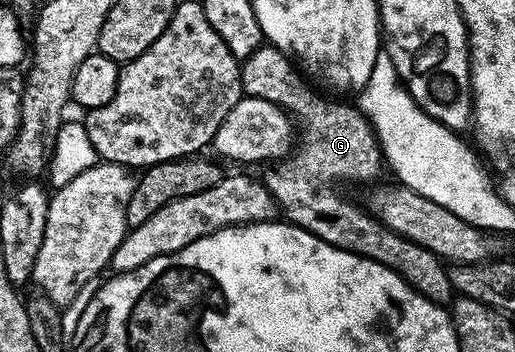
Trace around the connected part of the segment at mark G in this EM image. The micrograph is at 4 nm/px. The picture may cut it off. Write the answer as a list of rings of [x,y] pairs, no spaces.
[[[263,45],[259,49],[255,49],[255,53],[251,53],[243,60],[241,63],[241,89],[246,96],[254,95],[288,109],[299,124],[299,146],[288,157],[274,162],[268,168],[270,171],[263,176],[265,187],[277,200],[280,214],[293,226],[303,227],[315,237],[319,237],[339,249],[387,265],[387,269],[399,273],[399,277],[403,277],[403,281],[407,281],[407,285],[411,285],[432,303],[448,304],[454,298],[455,292],[449,280],[449,267],[442,259],[435,253],[423,249],[423,245],[415,245],[415,241],[395,233],[389,227],[384,227],[376,217],[369,214],[364,206],[356,207],[351,200],[344,199],[333,188],[332,179],[374,178],[373,180],[376,180],[378,178],[376,175],[380,173],[381,167],[383,171],[381,142],[378,141],[377,134],[373,132],[373,126],[369,123],[369,118],[362,113],[360,106],[353,104],[352,107],[349,104],[352,102],[338,101],[336,98],[333,98],[334,100],[324,99],[323,96],[316,95],[312,91],[314,88],[307,82],[306,76],[295,66],[294,60],[272,45]]]

